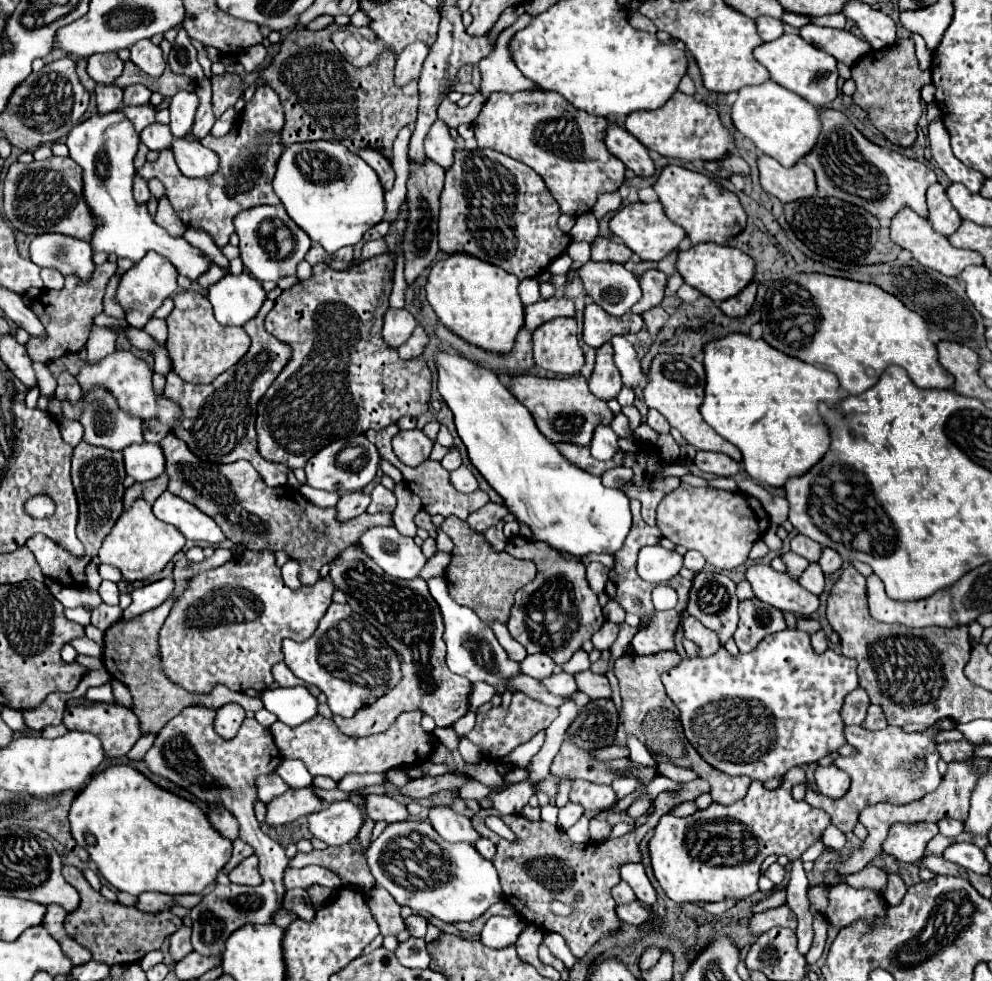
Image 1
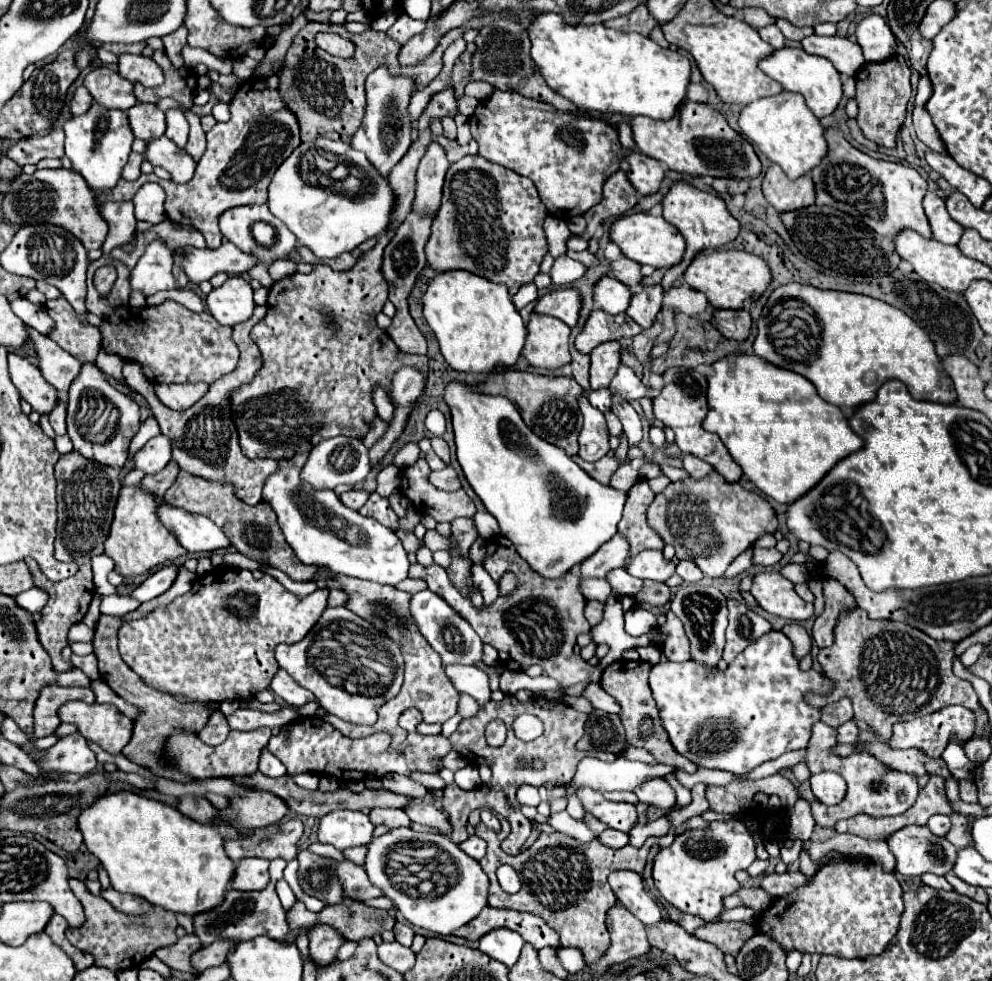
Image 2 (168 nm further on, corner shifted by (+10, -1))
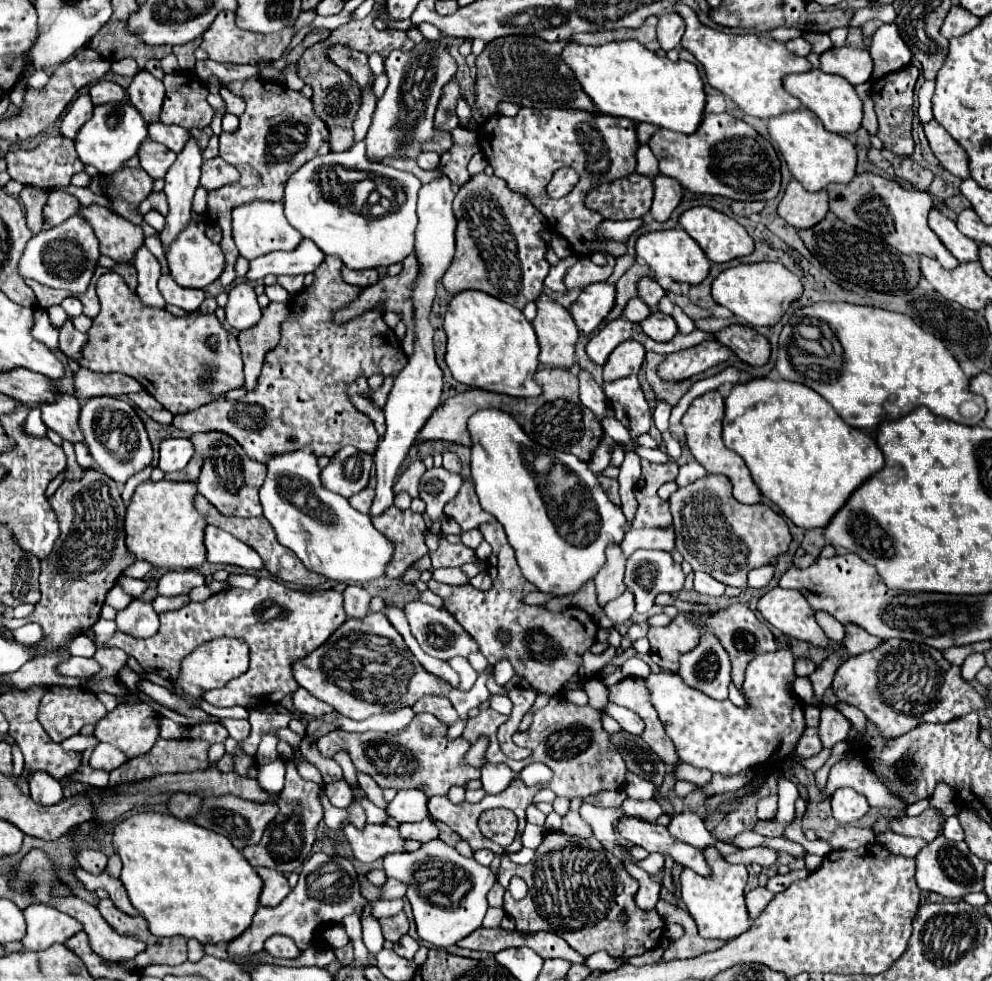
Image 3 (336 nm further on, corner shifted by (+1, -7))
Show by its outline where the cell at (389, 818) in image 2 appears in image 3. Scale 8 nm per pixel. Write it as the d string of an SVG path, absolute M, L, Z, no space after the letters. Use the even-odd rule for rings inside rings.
M426 817L420 823L402 823L398 827L398 831L400 831L400 835L404 839L416 839L420 843L438 839L438 835L440 835L440 829L438 829L438 825L436 825L436 821L432 817Z

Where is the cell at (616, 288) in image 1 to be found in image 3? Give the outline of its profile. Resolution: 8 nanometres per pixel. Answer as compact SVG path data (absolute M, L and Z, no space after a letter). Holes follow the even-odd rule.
M634 297L634 299L626 305L626 309L624 309L624 317L630 319L632 323L644 321L650 313L652 313L652 309L650 309L642 299L638 299L638 297Z

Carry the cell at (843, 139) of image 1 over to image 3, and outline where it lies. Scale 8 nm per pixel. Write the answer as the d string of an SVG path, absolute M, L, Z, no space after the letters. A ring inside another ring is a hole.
M872 173L856 175L848 185L830 185L826 191L830 195L830 211L844 223L886 239L886 243L896 247L900 253L934 257L944 269L958 267L954 255L928 227L928 213L934 207L928 191L906 189L896 179L882 179L880 175Z

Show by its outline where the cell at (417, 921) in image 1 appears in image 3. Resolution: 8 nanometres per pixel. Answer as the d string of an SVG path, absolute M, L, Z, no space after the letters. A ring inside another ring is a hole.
M404 935L396 945L394 945L394 951L404 957L404 959L414 959L414 953L418 951L418 943L410 937L410 935Z

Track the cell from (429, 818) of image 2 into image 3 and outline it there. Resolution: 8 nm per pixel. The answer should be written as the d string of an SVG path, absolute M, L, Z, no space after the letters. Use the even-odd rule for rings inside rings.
M398 791L396 797L388 803L386 813L398 823L418 823L428 815L428 799L422 791Z

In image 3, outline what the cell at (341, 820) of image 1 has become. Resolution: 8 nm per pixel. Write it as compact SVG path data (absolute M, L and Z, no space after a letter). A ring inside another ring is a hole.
M346 825L344 835L354 851L354 857L362 863L372 863L390 853L406 851L406 845L404 845L404 839L400 837L400 833L388 825L384 825L384 827L366 825L364 831L360 831L352 825Z

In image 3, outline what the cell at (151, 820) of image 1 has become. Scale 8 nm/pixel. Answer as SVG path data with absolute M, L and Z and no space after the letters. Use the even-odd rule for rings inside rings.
M136 813L114 829L114 847L124 863L120 879L128 897L146 919L150 933L156 937L180 935L184 939L196 939L202 945L216 945L234 941L250 927L252 915L260 905L264 881L226 837L200 829L188 821L180 821L172 815Z

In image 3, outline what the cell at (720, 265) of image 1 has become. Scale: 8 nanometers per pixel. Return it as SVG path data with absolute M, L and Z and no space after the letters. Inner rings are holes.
M740 263L722 271L714 279L712 297L718 305L728 307L738 319L744 319L750 327L772 327L786 315L788 307L802 297L802 283L780 263Z

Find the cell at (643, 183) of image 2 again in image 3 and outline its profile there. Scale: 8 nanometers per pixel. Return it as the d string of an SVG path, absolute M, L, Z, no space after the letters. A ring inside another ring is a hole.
M658 175L654 179L654 201L652 201L650 215L656 221L666 223L670 219L672 211L678 207L682 195L684 195L684 189L678 185L678 181Z

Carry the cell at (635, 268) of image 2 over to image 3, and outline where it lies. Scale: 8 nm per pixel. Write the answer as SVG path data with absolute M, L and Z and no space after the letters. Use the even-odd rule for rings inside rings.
M650 277L640 279L640 283L638 283L638 297L640 297L646 305L656 307L664 295L666 295L666 291L664 291L654 279L650 279Z

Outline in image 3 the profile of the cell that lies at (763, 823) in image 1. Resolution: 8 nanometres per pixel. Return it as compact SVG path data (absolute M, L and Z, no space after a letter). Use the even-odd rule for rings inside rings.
M708 847L704 849L706 861L712 869L712 877L700 877L698 873L684 869L680 875L680 885L682 885L682 901L686 903L688 913L694 917L698 925L698 933L704 939L722 939L722 941L732 941L734 937L740 937L750 929L750 917L744 905L744 887L748 881L748 869L746 865L732 865L726 863L718 849Z

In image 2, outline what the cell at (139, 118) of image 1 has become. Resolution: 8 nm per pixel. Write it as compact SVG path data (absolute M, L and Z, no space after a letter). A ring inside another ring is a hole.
M137 103L127 109L131 131L137 139L153 141L165 133L165 113L151 103Z

